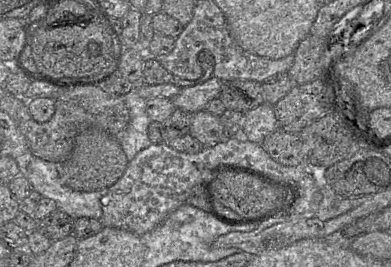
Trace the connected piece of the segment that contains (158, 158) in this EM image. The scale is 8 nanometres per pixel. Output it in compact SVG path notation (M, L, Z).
M229 137L223 142L211 146L204 146L197 153L179 152L169 147L167 143L162 142L159 144L150 144L150 146L141 150L128 162L123 175L107 189L107 192L101 198L102 216L100 221L104 227L124 229L138 236L142 236L155 229L170 213L186 203L194 187L197 185L202 186L204 181L214 172L226 167L244 167L259 170L273 178L286 180L297 185L299 197L294 204L292 213L295 216L315 216L318 211L323 211L330 207L338 198L345 198L337 197L328 183L325 187L319 187L315 179L301 167L286 166L276 162L263 149L260 143L251 142L245 137Z

